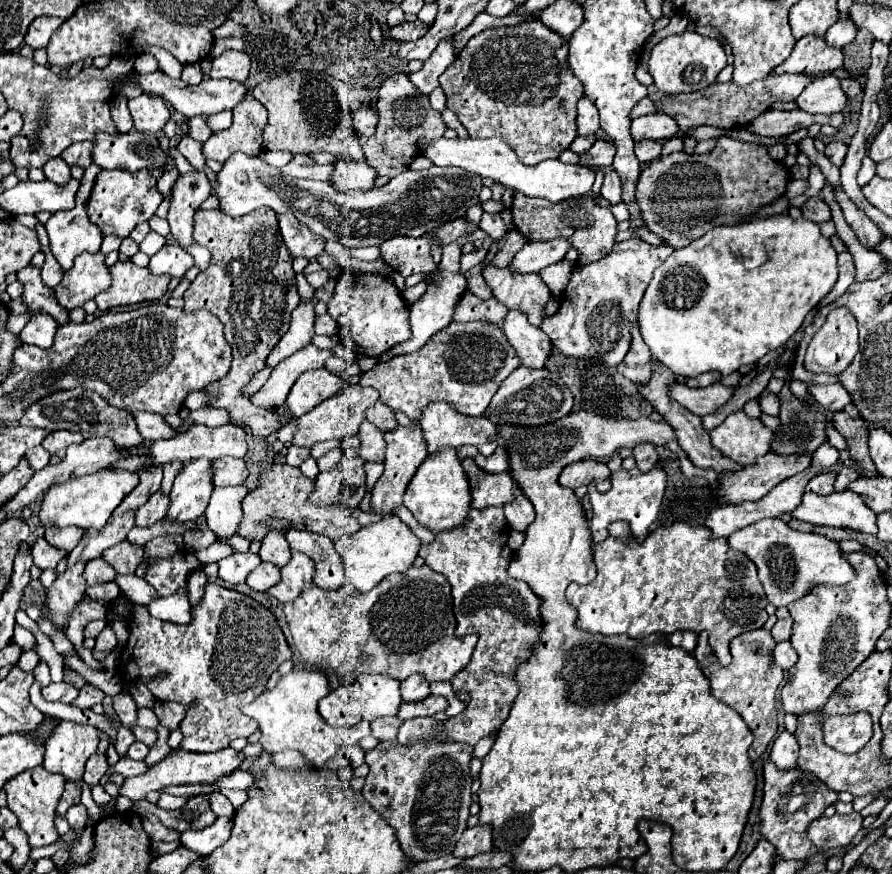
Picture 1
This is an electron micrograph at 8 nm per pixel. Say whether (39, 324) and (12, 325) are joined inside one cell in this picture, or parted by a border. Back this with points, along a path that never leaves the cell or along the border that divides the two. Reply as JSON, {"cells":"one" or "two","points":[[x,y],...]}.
{"cells":"two","points":[[19,335],[23,331],[23,328],[25,328],[25,326],[29,323],[29,315]]}

